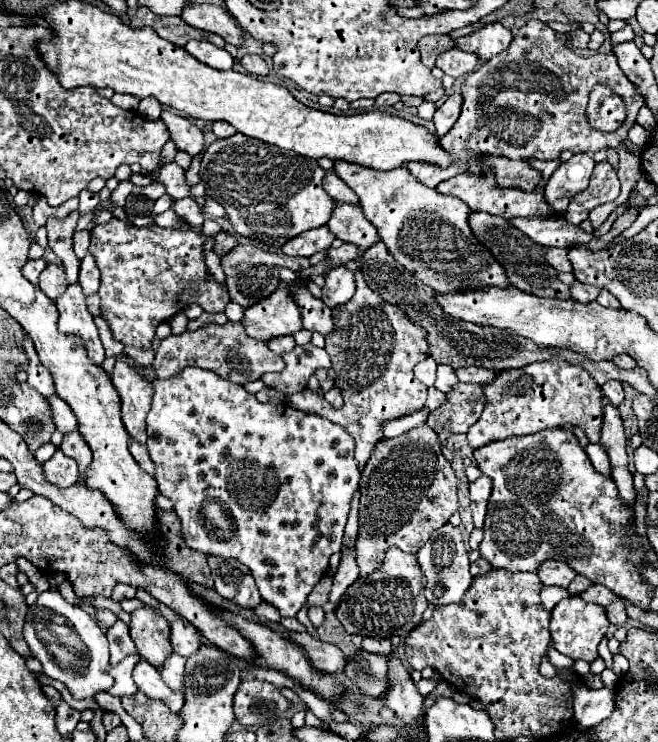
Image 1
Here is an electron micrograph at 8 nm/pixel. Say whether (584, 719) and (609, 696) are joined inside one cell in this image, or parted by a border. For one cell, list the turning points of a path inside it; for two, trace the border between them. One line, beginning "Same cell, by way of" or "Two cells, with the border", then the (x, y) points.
Same cell, by way of (596, 710)

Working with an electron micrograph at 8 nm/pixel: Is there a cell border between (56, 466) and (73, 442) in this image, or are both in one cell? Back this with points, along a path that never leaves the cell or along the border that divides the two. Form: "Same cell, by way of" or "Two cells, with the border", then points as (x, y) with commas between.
Two cells, with the border (59, 449), (67, 457), (72, 457), (77, 462), (79, 470), (78, 482)

